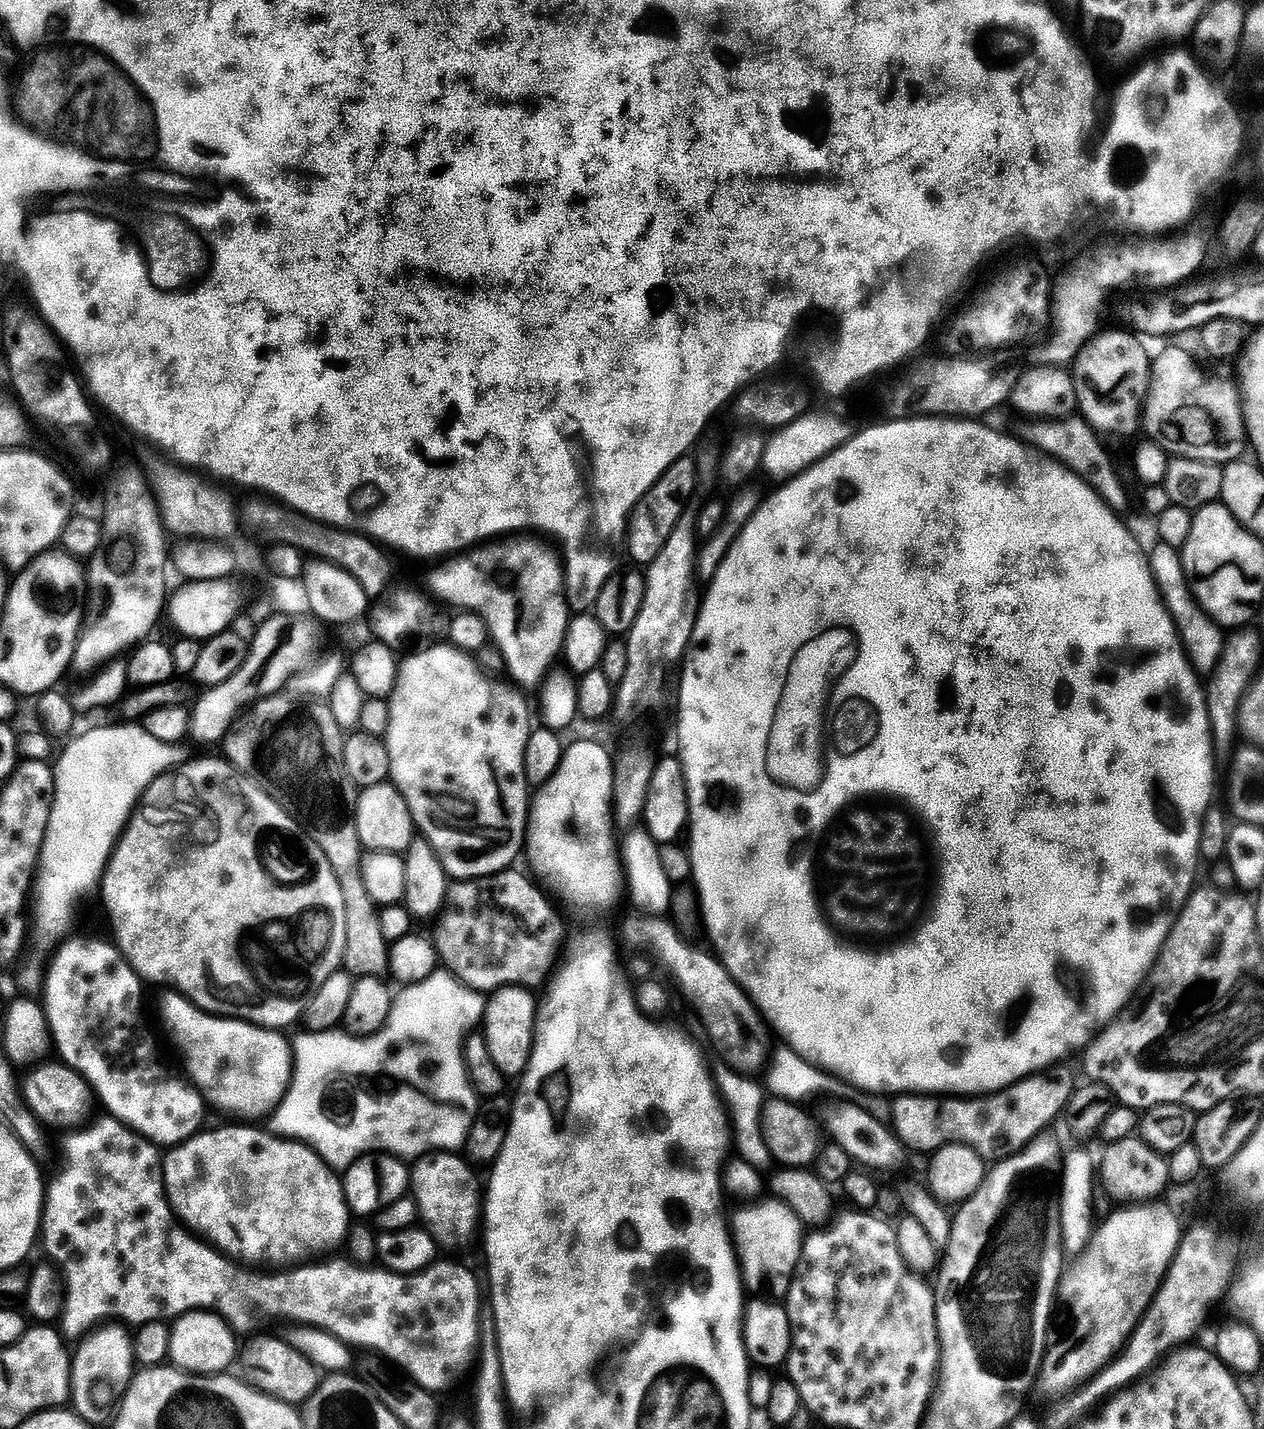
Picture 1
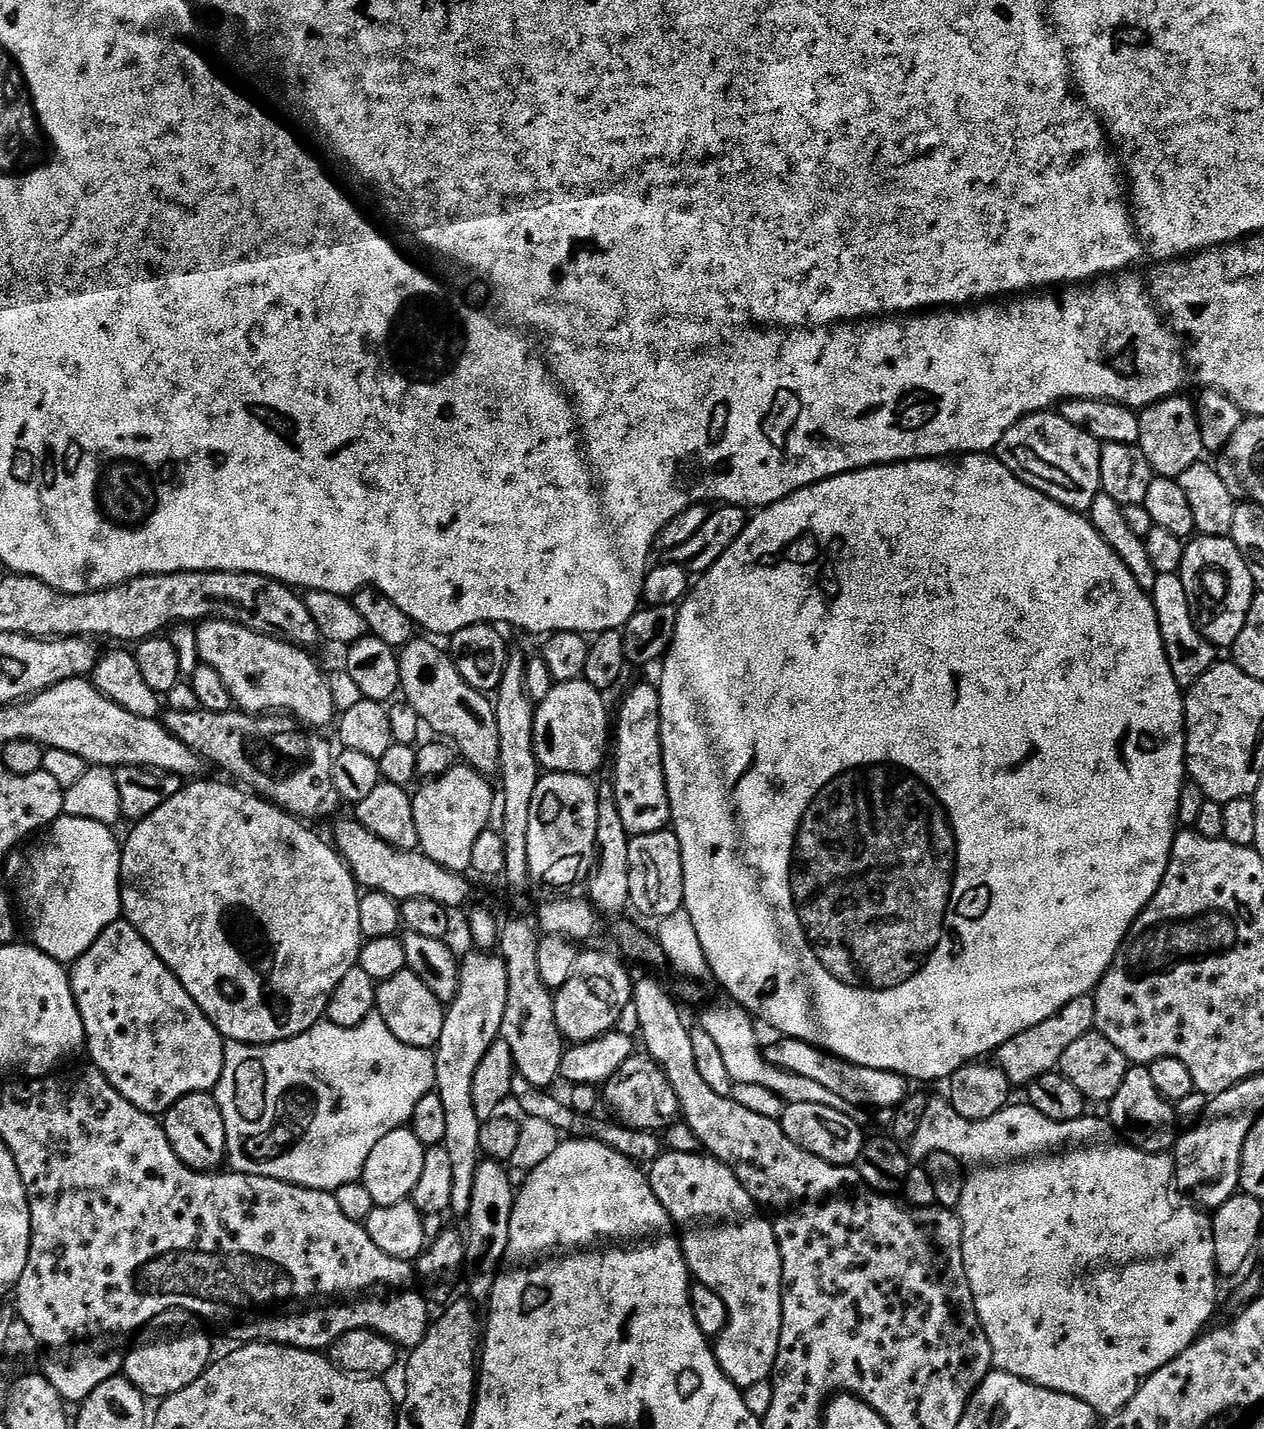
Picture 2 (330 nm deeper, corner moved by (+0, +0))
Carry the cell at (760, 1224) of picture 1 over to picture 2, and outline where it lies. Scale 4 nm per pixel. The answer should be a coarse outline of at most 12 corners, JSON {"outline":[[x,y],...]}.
{"outline":[[707,1154],[650,1183],[689,1273],[726,1302],[714,1340],[741,1390],[778,1358],[785,1285],[771,1219]]}

